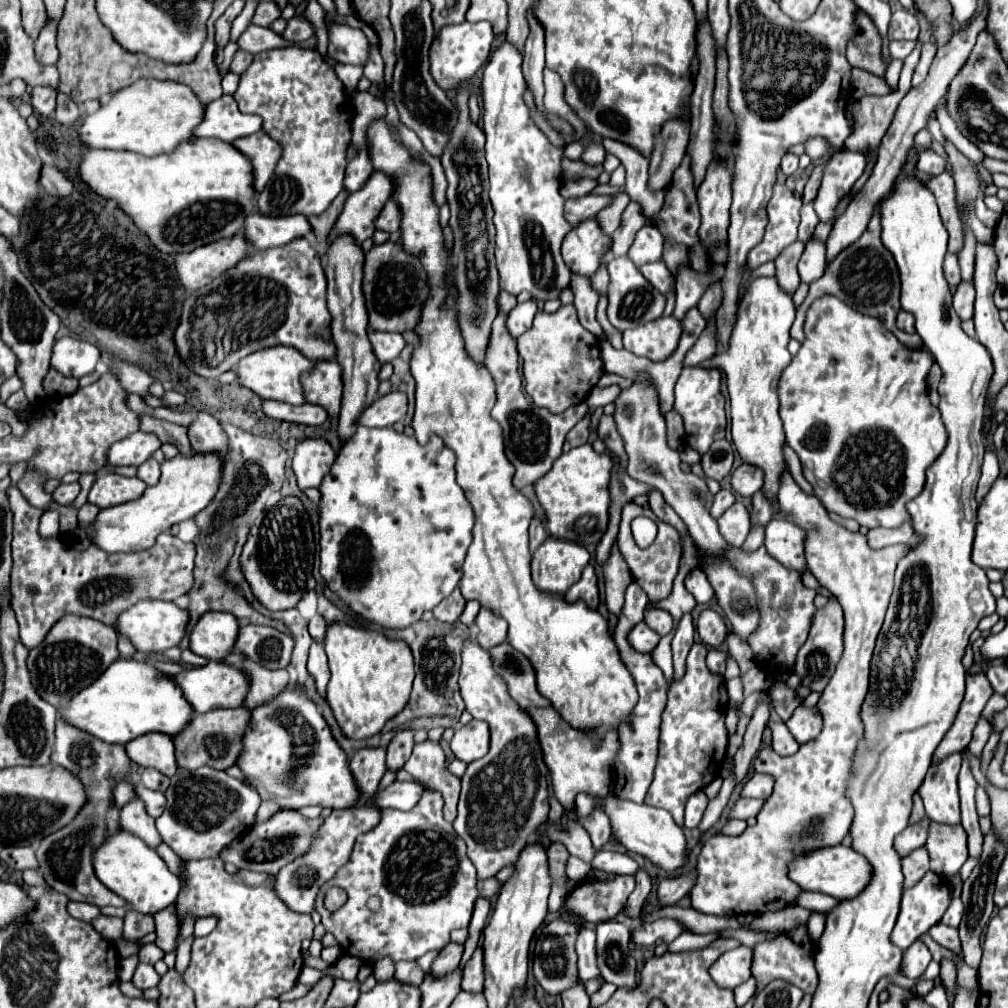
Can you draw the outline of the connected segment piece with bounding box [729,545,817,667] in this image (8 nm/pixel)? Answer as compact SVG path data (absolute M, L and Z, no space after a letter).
M729 545L729 561L733 561L733 565L737 565L737 571L749 577L749 581L753 581L755 585L761 621L759 621L757 633L753 633L753 637L749 639L749 647L759 659L759 665L771 663L775 667L781 667L781 665L793 667L797 651L807 639L811 617L815 613L815 605L813 605L813 599L817 595L815 589L807 589L801 583L799 573L785 569L777 559L769 557L763 545L753 553L747 553L741 547Z

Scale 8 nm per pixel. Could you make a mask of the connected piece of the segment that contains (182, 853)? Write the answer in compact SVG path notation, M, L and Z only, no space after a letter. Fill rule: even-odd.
M201 767L195 771L177 771L165 791L167 807L155 819L163 841L183 859L219 857L219 851L255 825L255 813L261 805L257 791L243 781L229 777L225 771Z

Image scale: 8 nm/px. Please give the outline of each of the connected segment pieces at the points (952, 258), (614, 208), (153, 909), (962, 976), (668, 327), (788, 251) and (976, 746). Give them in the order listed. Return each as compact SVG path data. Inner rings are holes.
M947 253L945 263L943 263L943 273L945 273L945 281L949 281L949 285L957 285L957 281L961 281L961 275L959 275L959 263L957 263L957 255Z
M625 193L613 195L611 205L605 207L605 209L597 215L599 225L601 225L601 229L603 229L607 235L611 235L611 233L619 227L619 223L621 223L621 213L623 213L623 209L627 207L629 201L631 201L631 199L629 199L629 195L625 195Z
M121 831L113 837L109 837L93 855L93 867L97 879L109 887L113 893L117 893L121 899L125 899L127 907L133 911L155 915L157 911L175 905L177 895L181 891L179 877L173 877L173 873L167 869L165 861L149 849L139 837Z
M959 955L959 959L949 959L951 963L955 963L955 969L957 969L957 981L963 985L963 987L969 987L973 991L977 991L977 969L971 969L969 965L965 965L963 961L963 955Z
M659 317L651 323L645 323L637 329L629 329L623 333L623 345L627 351L649 357L653 361L667 359L679 343L681 337L681 323L671 317Z
M795 241L793 245L785 247L781 251L781 255L775 259L775 267L777 267L777 281L781 281L779 285L789 293L793 295L797 285L799 285L799 273L797 273L797 263L799 263L799 257L805 249L805 243L803 241Z
M981 717L981 719L977 721L977 727L973 729L973 739L971 739L971 743L969 743L969 749L971 749L971 753L973 753L975 757L981 757L981 751L983 751L985 743L987 743L989 735L991 735L991 723Z

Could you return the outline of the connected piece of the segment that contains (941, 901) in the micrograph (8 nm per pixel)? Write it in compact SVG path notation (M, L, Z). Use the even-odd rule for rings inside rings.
M927 871L925 877L923 877L917 885L913 885L911 889L905 889L905 891L903 891L901 911L899 911L899 917L897 917L897 923L895 923L891 941L893 941L899 949L909 947L909 945L911 945L913 941L917 941L923 933L927 933L929 927L933 927L935 923L941 921L941 917L943 917L943 913L947 911L949 903L951 903L949 883L945 883L943 877L937 877L937 873Z

